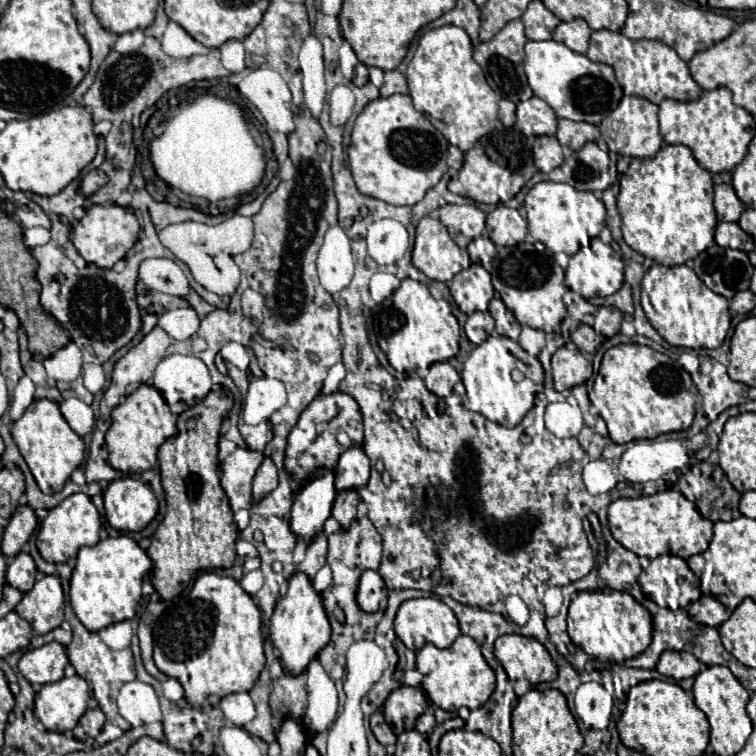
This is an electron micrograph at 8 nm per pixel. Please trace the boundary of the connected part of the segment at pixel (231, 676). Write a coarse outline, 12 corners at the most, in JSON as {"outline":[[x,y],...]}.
{"outline":[[198,576],[158,618],[154,662],[196,708],[248,692],[260,610]]}

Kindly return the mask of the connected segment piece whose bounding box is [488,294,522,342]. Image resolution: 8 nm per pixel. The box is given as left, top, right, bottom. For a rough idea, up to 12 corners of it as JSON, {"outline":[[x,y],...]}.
{"outline":[[498,294],[488,310],[496,322],[496,332],[516,342],[522,326],[504,306]]}

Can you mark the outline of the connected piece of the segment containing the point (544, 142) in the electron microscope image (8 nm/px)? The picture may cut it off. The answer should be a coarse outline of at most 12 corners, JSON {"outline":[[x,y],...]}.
{"outline":[[538,136],[532,153],[540,172],[564,162],[554,136]]}

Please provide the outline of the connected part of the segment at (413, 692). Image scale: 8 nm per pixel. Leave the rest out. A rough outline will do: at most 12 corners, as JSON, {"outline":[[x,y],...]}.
{"outline":[[422,690],[390,692],[384,716],[396,734],[412,730],[428,702]]}

